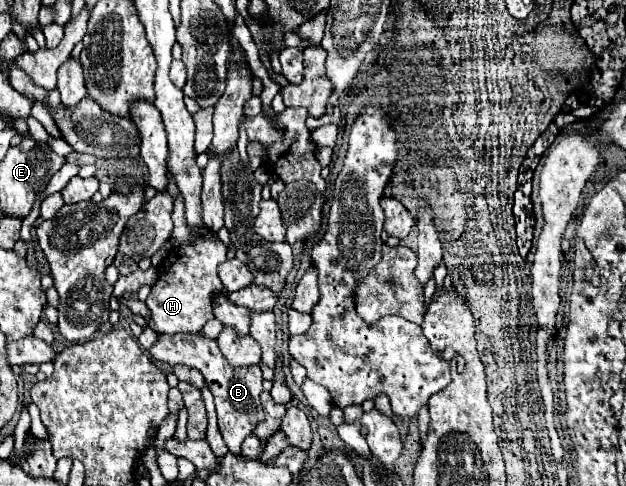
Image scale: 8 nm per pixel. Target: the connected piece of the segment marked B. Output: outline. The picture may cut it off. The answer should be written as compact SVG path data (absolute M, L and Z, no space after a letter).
M176 333L176 335L158 335L158 341L148 349L148 353L152 355L152 359L156 361L162 361L166 365L188 365L192 369L198 369L204 379L206 379L206 385L210 389L210 393L214 395L214 403L216 403L216 413L218 413L218 427L220 427L220 433L228 445L228 449L238 455L240 453L240 445L242 441L254 431L254 427L264 419L264 411L262 411L262 405L260 405L260 393L262 393L262 371L258 365L250 365L250 367L232 367L220 347L218 347L218 341L216 339L210 339L210 337L204 337L202 333Z

